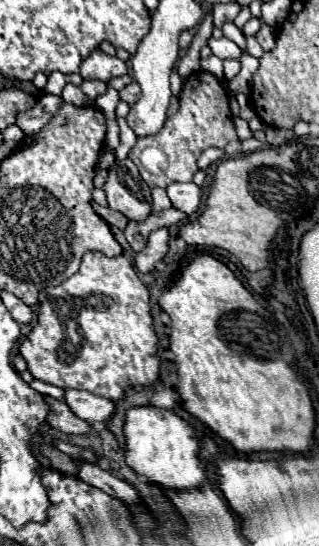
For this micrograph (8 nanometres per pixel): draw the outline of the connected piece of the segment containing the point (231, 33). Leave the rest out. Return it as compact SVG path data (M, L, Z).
M226 22L226 24L222 26L222 32L224 32L224 36L226 36L226 38L234 40L243 52L247 51L246 38L244 34L242 34L242 32L232 24L232 22Z

